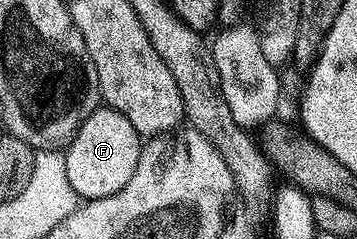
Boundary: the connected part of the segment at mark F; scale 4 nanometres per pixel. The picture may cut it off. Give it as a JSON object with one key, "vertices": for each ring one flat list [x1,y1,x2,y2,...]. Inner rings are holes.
{"vertices":[[100,105,80,125,76,137,65,148,68,165,68,181,79,200,99,199,112,193,120,193,136,173,140,161,143,140,138,131,132,129,132,121,111,107]]}

